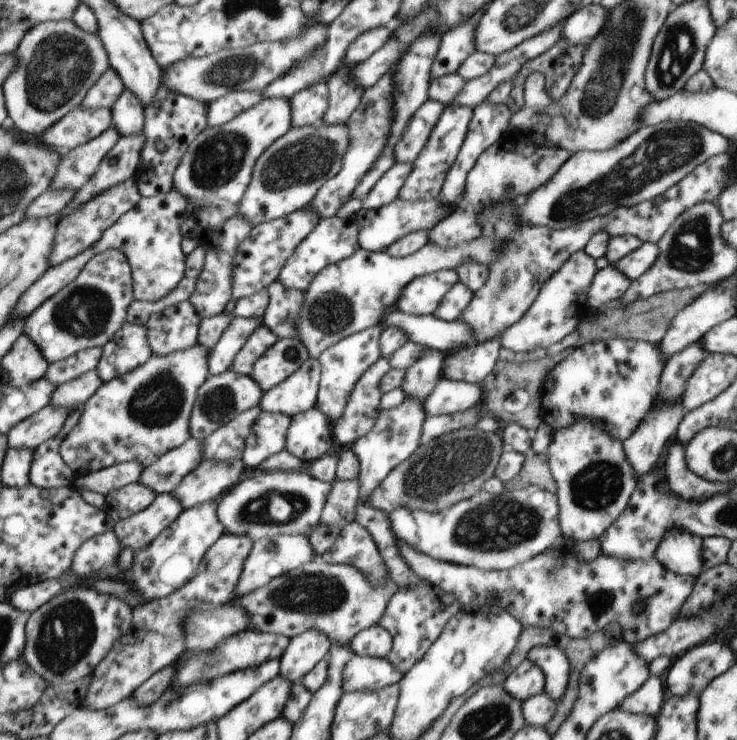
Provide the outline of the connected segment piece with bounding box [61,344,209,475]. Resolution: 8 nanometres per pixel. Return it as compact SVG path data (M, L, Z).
M198 344L164 356L153 354L133 371L100 385L83 404L79 423L62 445L62 458L79 474L87 475L128 461L139 462L146 468L169 450L182 446L191 437L189 422L198 389L209 377L208 353L203 344Z

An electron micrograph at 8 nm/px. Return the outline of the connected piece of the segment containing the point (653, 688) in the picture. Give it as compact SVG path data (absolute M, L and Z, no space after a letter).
M649 676L649 679L632 696L622 702L622 710L634 714L650 714L656 716L662 708L664 694L667 696L665 684L659 676Z

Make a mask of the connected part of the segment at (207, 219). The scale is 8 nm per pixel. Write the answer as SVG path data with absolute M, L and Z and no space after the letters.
M270 98L241 112L222 126L206 127L194 138L173 176L173 189L190 202L189 213L180 226L184 238L204 241L211 231L238 213L238 204L252 180L258 157L290 129L290 101Z

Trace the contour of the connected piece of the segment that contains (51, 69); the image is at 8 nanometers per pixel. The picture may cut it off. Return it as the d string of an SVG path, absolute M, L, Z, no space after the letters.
M72 19L48 21L33 26L20 40L18 48L14 50L14 56L18 64L16 64L16 70L2 84L2 94L8 116L12 118L14 126L21 135L28 134L28 136L40 136L71 110L80 106L87 92L112 66L109 52L106 51L100 36L97 33L90 34Z

